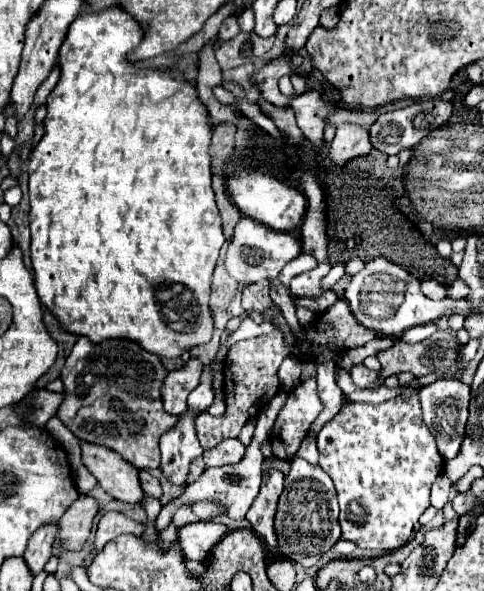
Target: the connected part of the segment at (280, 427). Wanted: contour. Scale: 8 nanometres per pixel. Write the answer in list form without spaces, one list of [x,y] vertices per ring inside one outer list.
[[[306,378],[290,392],[274,422],[270,442],[276,458],[292,458],[298,452],[312,420],[320,414],[320,410],[324,410],[324,404],[318,396],[316,380]]]

